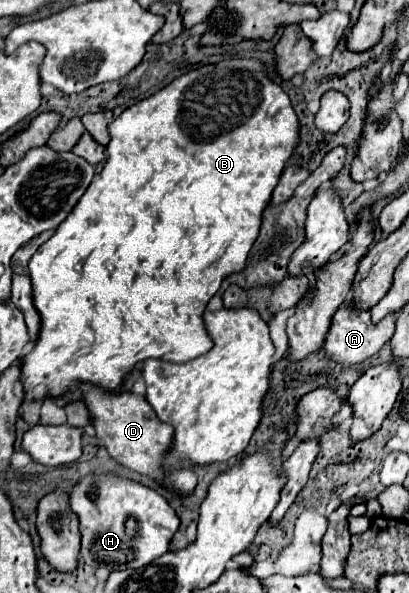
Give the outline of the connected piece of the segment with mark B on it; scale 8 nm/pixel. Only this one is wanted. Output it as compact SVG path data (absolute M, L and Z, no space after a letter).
M228 58L228 64L224 66L226 72L246 70L246 72L254 74L260 82L262 100L260 100L258 108L254 110L254 114L250 116L250 120L246 120L242 126L238 126L234 130L218 134L218 138L212 138L210 142L198 142L190 134L186 134L186 126L182 126L182 120L180 120L184 92L188 86L202 80L202 76L206 76L210 72L218 72L218 70L220 70L220 66L214 66L214 64L196 66L188 72L184 72L182 76L174 78L170 84L166 84L154 96L144 98L144 100L132 104L128 110L124 110L110 124L110 130L108 130L110 142L106 146L108 162L104 164L102 172L98 176L94 176L92 184L88 186L84 196L78 200L78 204L68 214L68 218L56 228L52 238L48 242L44 242L36 250L36 254L30 258L28 266L30 266L30 278L32 278L32 288L34 288L34 306L38 308L38 312L42 316L42 328L40 328L40 338L34 344L34 350L30 354L22 356L22 360L24 360L22 362L22 380L26 382L26 392L30 392L36 384L46 384L50 396L60 396L68 388L76 386L74 380L98 384L106 390L116 390L124 382L126 374L140 360L158 358L158 360L166 360L166 362L188 362L188 360L194 360L194 358L206 354L212 348L212 340L208 338L208 334L204 330L204 322L202 322L206 304L218 292L218 288L226 276L242 272L246 268L246 258L258 238L258 230L262 226L262 214L272 200L274 186L278 184L282 170L286 168L288 160L294 156L294 150L300 144L300 122L292 108L290 96L284 92L284 88L280 84L276 84L272 80L264 62L260 62L256 58Z

